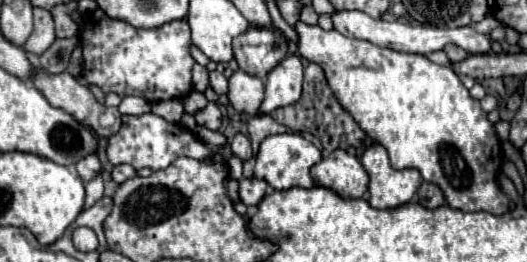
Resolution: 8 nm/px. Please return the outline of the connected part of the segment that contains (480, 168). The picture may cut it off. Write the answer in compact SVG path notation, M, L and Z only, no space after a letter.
M299 21L295 31L299 33L301 57L323 67L327 83L333 89L333 95L339 99L341 107L373 141L387 147L391 165L395 169L415 167L425 181L441 187L447 203L453 209L489 211L493 215L507 213L509 197L497 185L501 143L493 125L487 121L487 113L481 109L477 99L469 97L469 91L461 85L453 69L435 65L425 55L383 49L363 39L345 37L337 29L325 31L319 25L311 27Z

